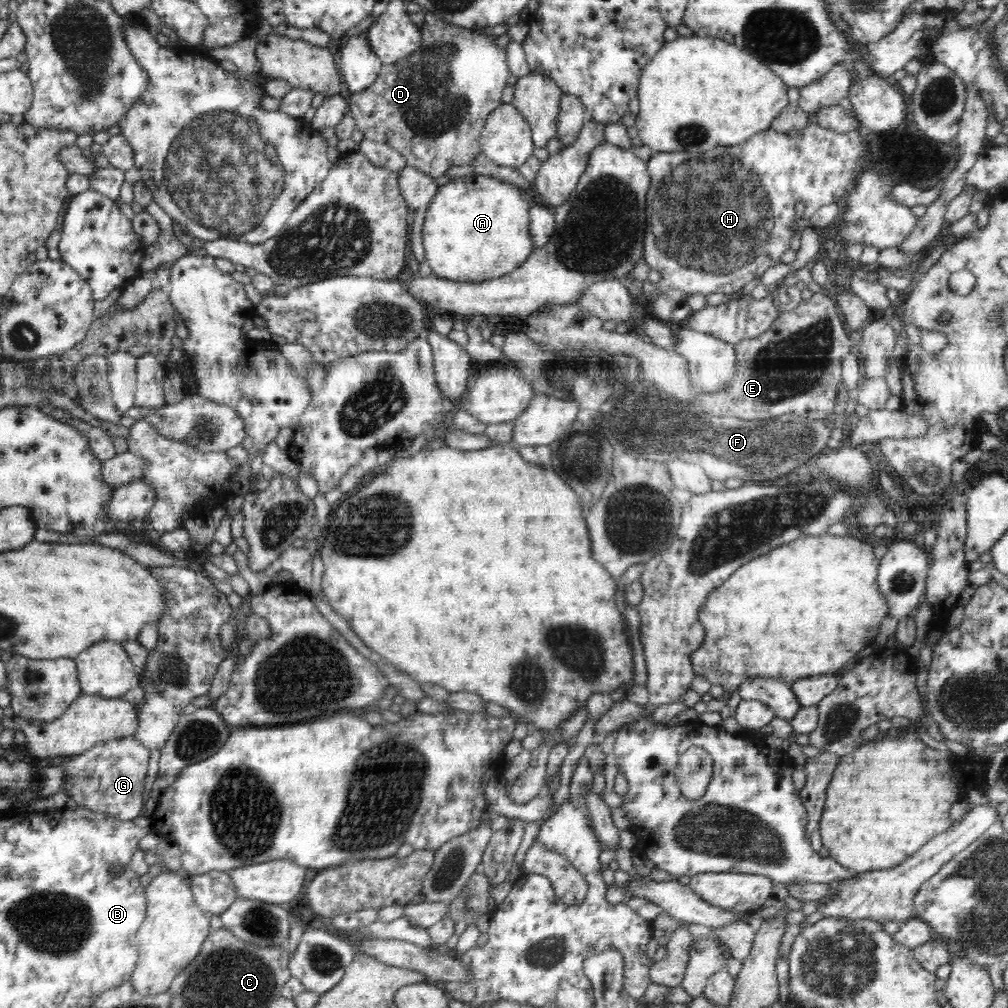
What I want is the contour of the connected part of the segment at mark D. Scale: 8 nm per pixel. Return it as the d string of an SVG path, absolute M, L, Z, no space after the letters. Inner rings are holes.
M430 12L424 13L424 21L419 27L421 32L421 43L419 49L410 53L404 60L398 60L391 65L383 65L378 78L370 84L365 91L356 92L348 96L349 112L355 120L355 130L360 131L366 140L375 140L382 144L387 144L390 148L397 150L407 160L407 165L424 172L424 174L436 179L446 173L451 166L464 166L481 152L479 138L482 128L486 124L486 119L490 113L498 108L502 102L502 91L508 85L510 78L510 69L508 69L508 58L506 57L506 49L500 48L494 41L494 35L486 35L482 29L467 29L458 25L445 23Z

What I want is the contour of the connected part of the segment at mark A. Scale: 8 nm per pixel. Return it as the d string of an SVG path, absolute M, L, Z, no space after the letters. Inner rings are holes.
M478 174L452 178L438 187L426 209L422 229L425 261L434 275L448 280L475 283L507 275L535 250L530 236L531 206L528 194L516 185Z

